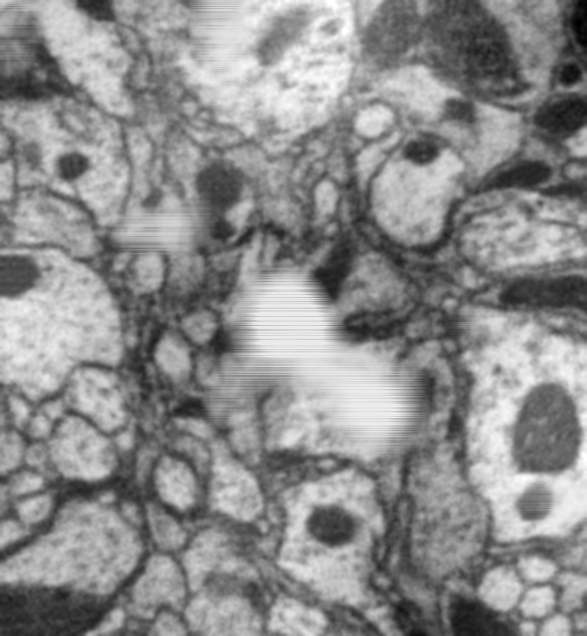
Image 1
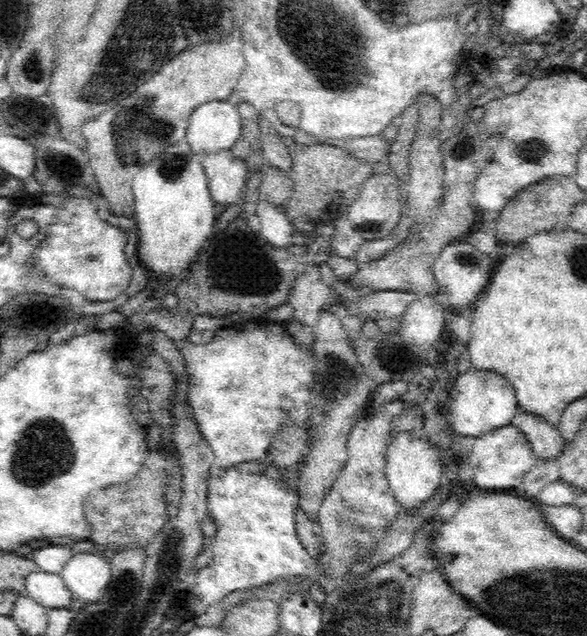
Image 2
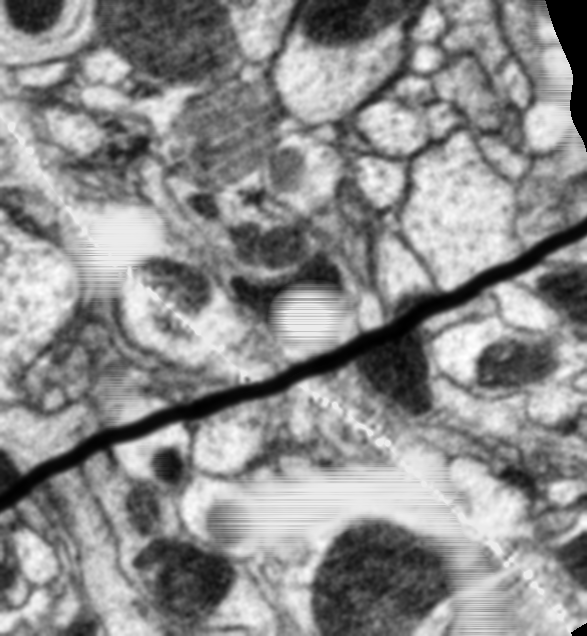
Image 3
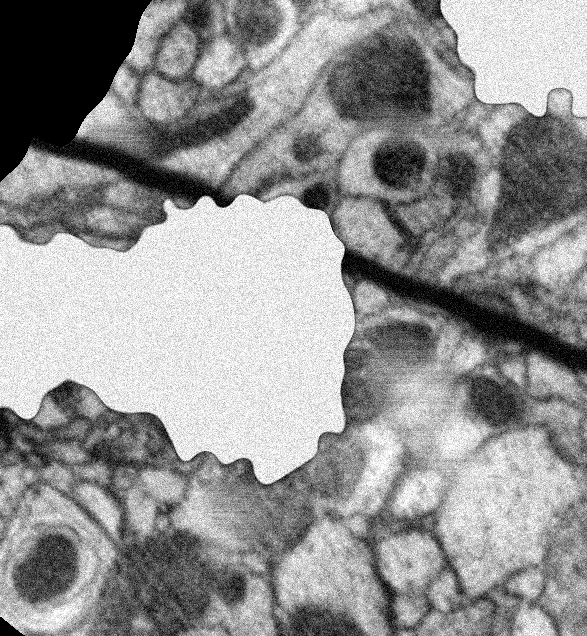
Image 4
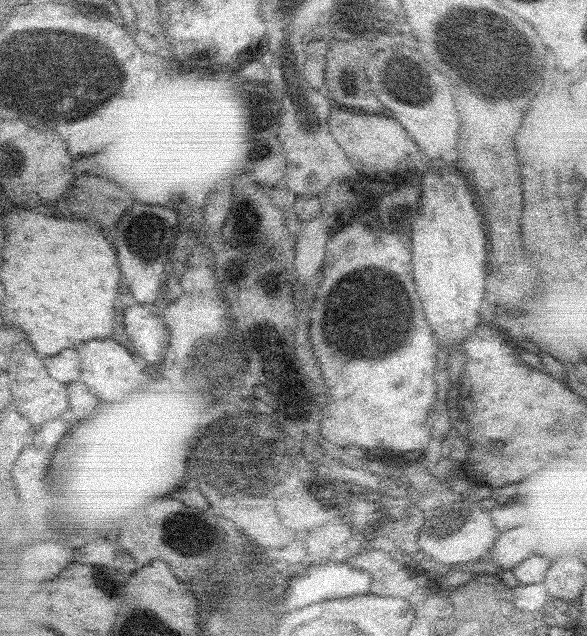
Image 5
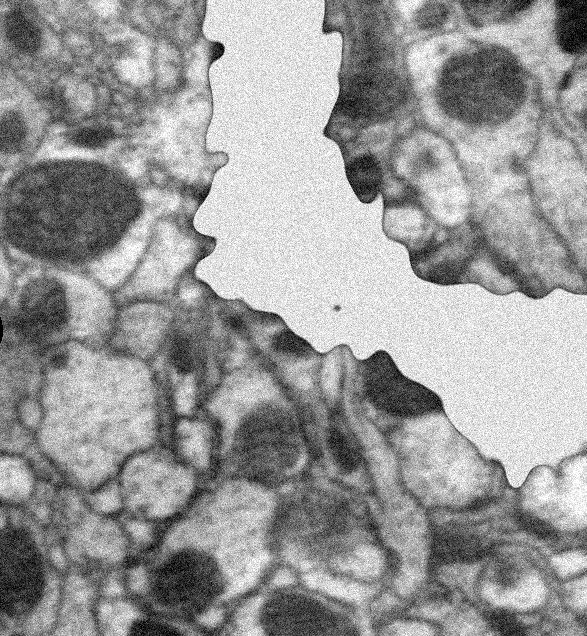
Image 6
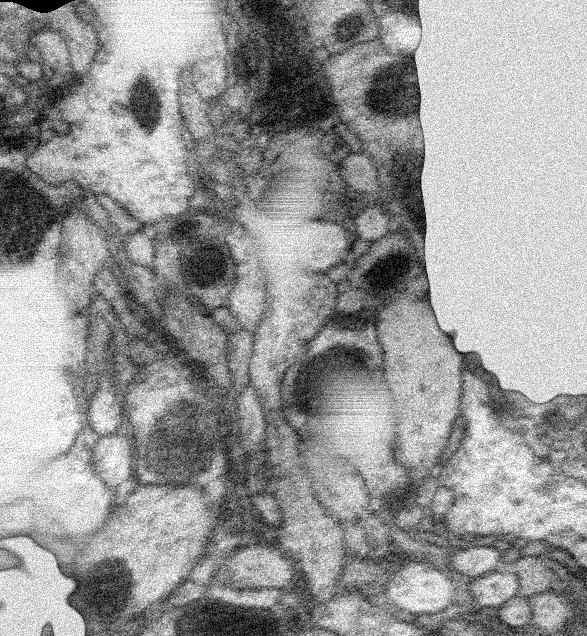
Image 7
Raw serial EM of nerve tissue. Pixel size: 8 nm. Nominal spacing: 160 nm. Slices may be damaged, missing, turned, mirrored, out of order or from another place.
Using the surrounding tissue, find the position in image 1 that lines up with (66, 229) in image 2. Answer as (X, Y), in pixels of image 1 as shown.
(536, 213)

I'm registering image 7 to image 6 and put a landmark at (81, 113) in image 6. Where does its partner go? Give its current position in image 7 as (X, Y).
(2, 119)

